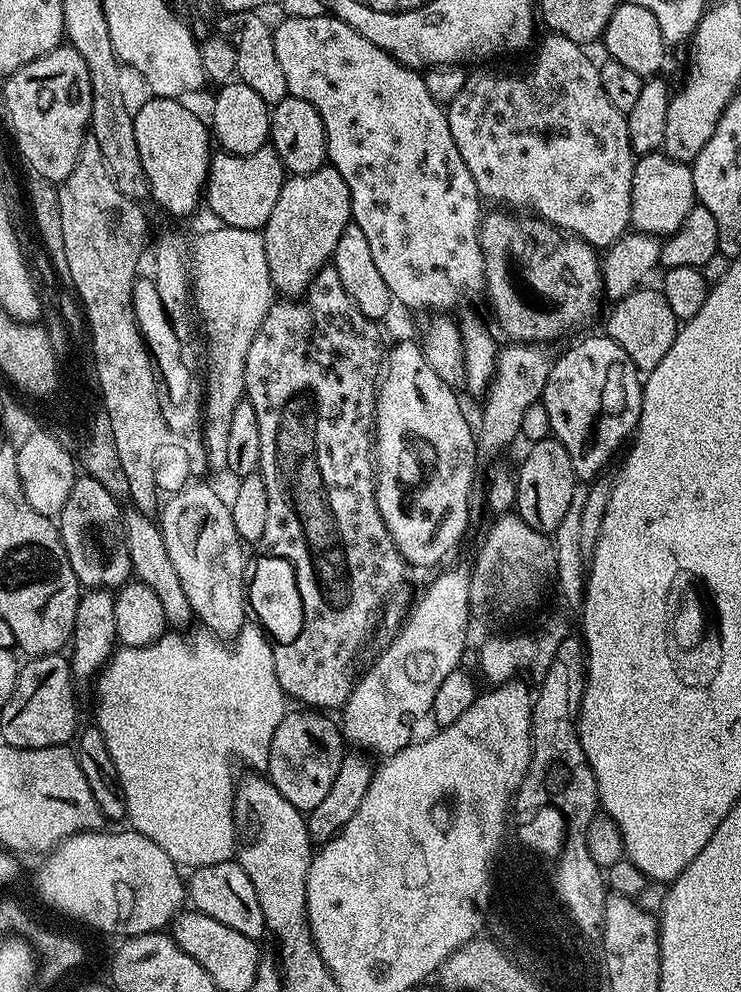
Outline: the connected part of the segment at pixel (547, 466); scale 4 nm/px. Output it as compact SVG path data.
M556 437L533 441L516 472L515 509L521 519L532 528L554 534L569 509L573 491L578 487L578 477L573 470L566 448Z

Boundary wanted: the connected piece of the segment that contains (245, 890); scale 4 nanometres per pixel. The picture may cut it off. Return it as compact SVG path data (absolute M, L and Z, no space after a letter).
M235 859L191 869L186 880L186 896L195 911L215 918L222 922L222 926L230 926L230 930L238 930L238 934L246 934L246 938L259 941L260 935L265 935L266 925L262 918L262 906L258 903L258 894L246 870L242 870Z

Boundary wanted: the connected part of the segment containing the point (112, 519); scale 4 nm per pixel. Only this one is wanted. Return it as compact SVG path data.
M87 474L77 475L70 498L66 498L66 506L62 506L58 517L60 540L70 558L70 566L74 566L78 582L85 589L119 590L133 579L130 554L124 541L122 508L119 506L110 490Z

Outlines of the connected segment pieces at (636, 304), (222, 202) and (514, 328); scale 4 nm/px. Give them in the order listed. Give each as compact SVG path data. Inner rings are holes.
M641 286L630 294L626 294L622 299L615 301L611 305L612 313L608 316L608 328L606 335L622 350L626 350L626 358L634 362L636 371L647 374L666 358L666 353L670 351L670 346L674 346L674 338L678 331L678 321L674 310L670 310L670 302L666 302L663 291L659 287L648 288Z
M270 146L254 150L254 154L234 154L223 150L217 151L208 167L208 183L204 186L203 199L206 208L217 216L221 225L242 230L260 230L282 194L286 179L284 164L276 151Z
M492 210L492 212L483 217L480 221L480 245L482 246L482 258L484 259L484 287L486 289L486 297L492 302L492 312L496 315L496 320L500 323L500 328L509 337L509 341L518 344L548 344L556 340L559 336L564 336L567 332L572 332L575 328L583 326L587 320L592 320L596 316L596 311L600 308L600 300L602 301L602 293L604 290L604 278L602 275L602 260L598 255L597 249L587 244L585 240L579 239L571 234L565 235L559 228L553 228L547 220L539 218L528 218L528 221L521 226L512 215L504 210Z

